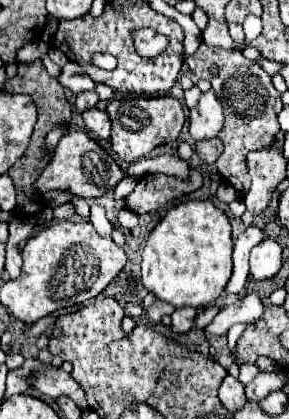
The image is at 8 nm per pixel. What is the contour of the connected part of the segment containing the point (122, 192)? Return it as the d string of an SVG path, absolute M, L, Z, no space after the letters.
M126 176L122 182L118 182L118 186L114 188L114 200L124 200L136 186L136 178L134 176Z

